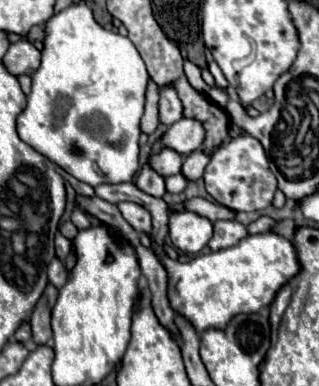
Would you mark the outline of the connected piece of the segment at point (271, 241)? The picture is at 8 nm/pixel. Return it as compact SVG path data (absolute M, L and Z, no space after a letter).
M275 232L247 236L231 248L201 254L186 263L172 260L163 248L159 254L154 253L167 268L169 300L173 310L185 316L197 332L207 328L223 328L237 314L251 314L263 306L269 306L277 292L301 272L295 242Z

